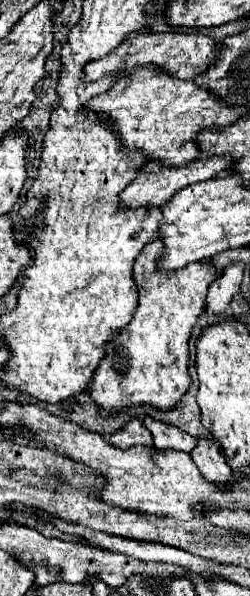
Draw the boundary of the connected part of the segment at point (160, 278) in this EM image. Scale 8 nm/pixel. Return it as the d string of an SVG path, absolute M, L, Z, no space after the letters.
M154 238L136 258L134 280L140 292L138 308L130 324L120 328L106 344L106 356L92 376L90 396L102 408L100 412L104 416L136 404L170 410L190 386L188 338L206 306L206 292L218 278L218 270L208 260L200 260L172 272L160 272L160 252L164 252L164 244Z

